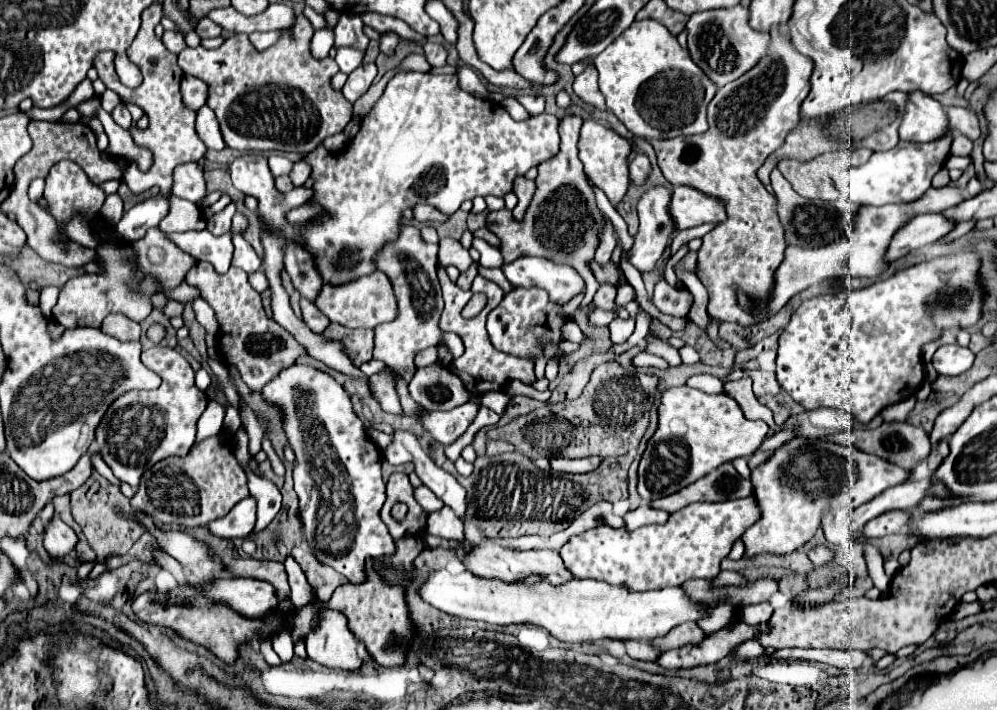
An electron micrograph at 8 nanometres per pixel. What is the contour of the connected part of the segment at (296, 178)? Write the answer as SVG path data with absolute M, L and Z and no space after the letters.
M299 161L293 165L289 177L295 187L302 186L310 177L311 167L304 161Z

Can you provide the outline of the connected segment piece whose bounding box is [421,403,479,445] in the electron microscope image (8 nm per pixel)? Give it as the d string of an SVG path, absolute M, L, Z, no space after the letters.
M465 403L461 407L445 411L445 413L425 411L421 417L421 423L433 439L437 439L443 445L451 445L467 431L467 427L475 419L477 411L479 411L479 407L473 403Z

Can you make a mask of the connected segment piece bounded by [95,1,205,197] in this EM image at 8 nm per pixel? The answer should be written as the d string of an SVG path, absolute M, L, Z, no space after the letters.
M155 1L153 5L149 5L149 9L143 11L141 29L129 47L129 59L131 59L131 63L135 63L141 69L141 75L143 75L143 81L139 87L131 89L131 87L121 85L121 81L115 73L115 67L113 67L113 59L115 59L113 51L99 53L95 57L95 69L107 89L113 89L123 101L139 105L145 111L145 115L149 115L147 129L141 130L134 126L130 129L130 133L138 145L148 148L153 153L153 165L149 171L144 173L138 169L135 163L131 163L123 172L123 180L131 191L143 193L151 187L159 187L159 195L167 197L167 195L171 195L171 187L173 187L173 169L181 163L199 161L205 155L205 145L201 143L201 139L197 139L197 133L195 133L195 111L185 109L181 103L179 83L183 79L183 71L177 65L177 55L169 53L163 47L161 39L155 37L153 29L155 29L155 25L159 25L161 17L163 17L161 3Z

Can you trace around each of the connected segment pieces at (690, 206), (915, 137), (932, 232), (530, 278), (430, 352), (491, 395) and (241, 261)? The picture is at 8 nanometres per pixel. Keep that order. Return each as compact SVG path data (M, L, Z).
M685 185L673 187L673 199L669 211L677 223L677 231L725 219L723 199L711 197L707 193L701 193L699 189Z
M913 91L899 137L905 141L935 141L951 131L945 107L923 91Z
M939 213L917 215L891 237L891 243L885 253L885 261L895 261L915 249L931 245L939 241L943 235L947 235L951 229L953 229L953 223L949 223Z
M519 257L513 263L501 265L501 271L511 285L545 287L551 299L559 303L571 301L585 287L577 271L541 257Z
M429 347L428 349L417 353L414 362L417 368L423 368L435 363L437 361L437 357L436 347Z
M489 391L489 393L485 393L485 395L481 397L481 405L489 407L489 409L493 409L495 413L501 415L501 413L505 411L509 399L511 399L511 397L509 397L507 393L503 393L503 391Z
M233 233L233 267L239 267L247 273L253 273L259 269L259 255L256 254L255 249L239 235L239 233Z

